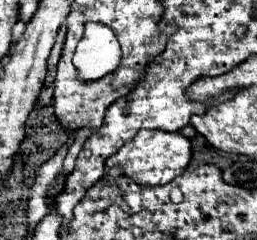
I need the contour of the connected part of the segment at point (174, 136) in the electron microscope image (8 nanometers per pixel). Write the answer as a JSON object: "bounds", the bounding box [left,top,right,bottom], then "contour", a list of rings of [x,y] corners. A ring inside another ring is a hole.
{"bounds":[106,129,190,187],"contour":[[[144,129],[124,147],[120,147],[114,157],[106,161],[106,173],[110,169],[120,169],[134,183],[144,187],[154,187],[154,185],[166,185],[168,181],[178,177],[186,169],[188,161],[190,161],[190,141],[186,137],[182,137],[180,133]]]}

